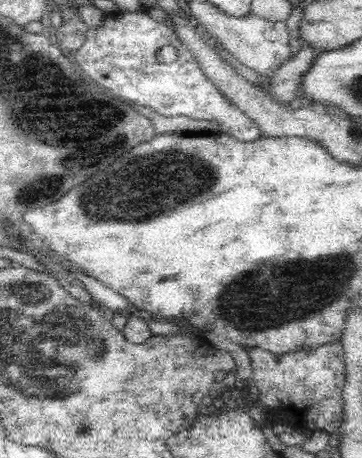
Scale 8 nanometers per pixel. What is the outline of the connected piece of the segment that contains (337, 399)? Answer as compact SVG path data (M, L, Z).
M341 339L323 343L315 348L303 345L281 354L270 353L259 347L246 347L245 350L250 356L250 364L254 371L249 389L252 393L258 394L259 401L256 405L266 406L267 413L274 423L284 424L292 431L342 428L345 425L346 409L344 409L343 390L346 386L346 366Z

